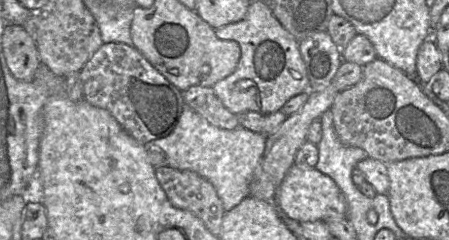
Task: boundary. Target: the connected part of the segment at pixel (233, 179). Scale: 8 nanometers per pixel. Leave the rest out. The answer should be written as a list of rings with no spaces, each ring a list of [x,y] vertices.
[[[183,102],[182,114],[173,131],[145,147],[149,151],[162,151],[168,167],[193,171],[208,180],[216,189],[225,212],[228,212],[249,196],[249,185],[261,162],[265,144],[265,134],[239,126],[233,130],[220,129]]]

